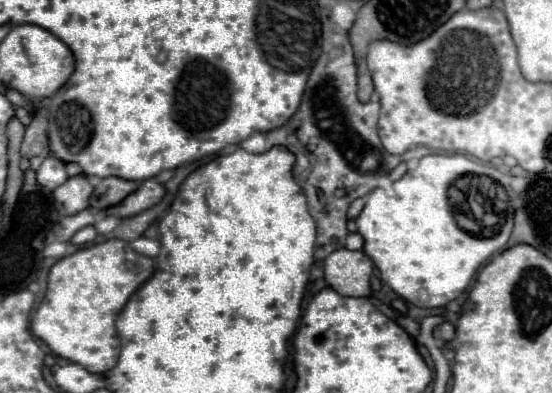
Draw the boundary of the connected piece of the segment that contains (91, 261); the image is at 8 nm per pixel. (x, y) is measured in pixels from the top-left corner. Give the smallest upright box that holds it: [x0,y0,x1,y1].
[32,239,154,373]

